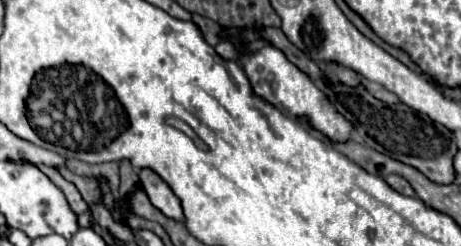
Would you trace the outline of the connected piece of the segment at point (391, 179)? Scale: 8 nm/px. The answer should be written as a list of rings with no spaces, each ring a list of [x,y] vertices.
[[[387,175],[385,181],[387,181],[387,185],[391,185],[391,189],[395,189],[397,193],[407,195],[407,197],[415,197],[413,187],[411,187],[403,177],[399,177],[399,175]]]

